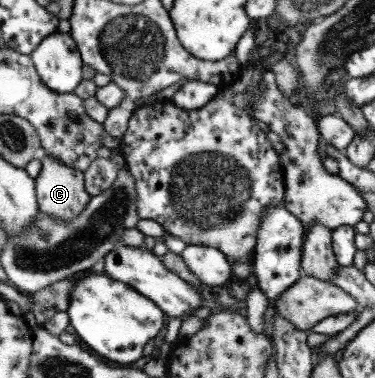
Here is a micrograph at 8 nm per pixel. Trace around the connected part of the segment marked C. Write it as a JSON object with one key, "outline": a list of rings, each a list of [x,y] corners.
{"outline":[[[41,154],[43,169],[36,179],[40,209],[58,219],[70,221],[89,201],[84,188],[84,172],[71,169],[54,155]]]}

